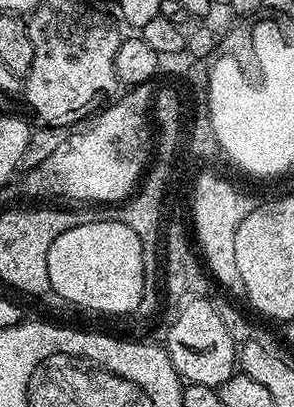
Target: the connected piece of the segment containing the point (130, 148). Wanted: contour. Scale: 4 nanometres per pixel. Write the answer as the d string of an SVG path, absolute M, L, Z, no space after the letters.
M150 83L127 88L126 94L123 92L82 127L87 129L66 135L48 159L25 174L22 185L27 195L48 199L50 189L56 191L56 199L78 201L74 203L121 203L129 198L141 179L138 169L142 170L146 156L146 105L154 107L155 90Z

